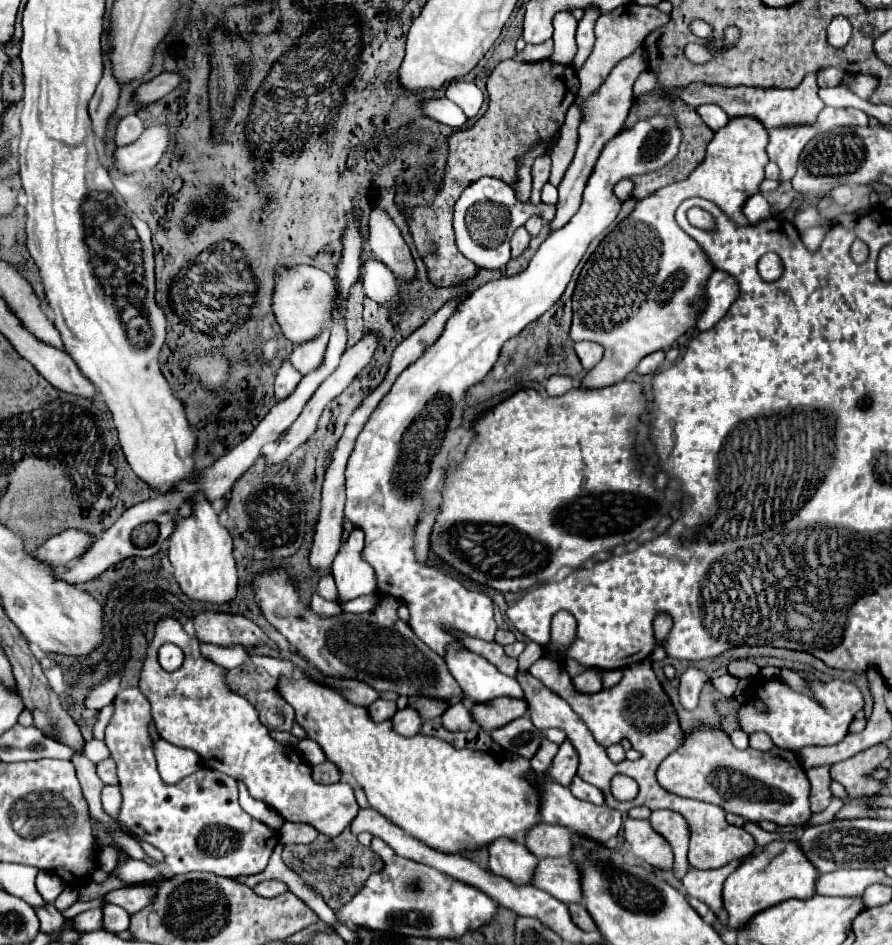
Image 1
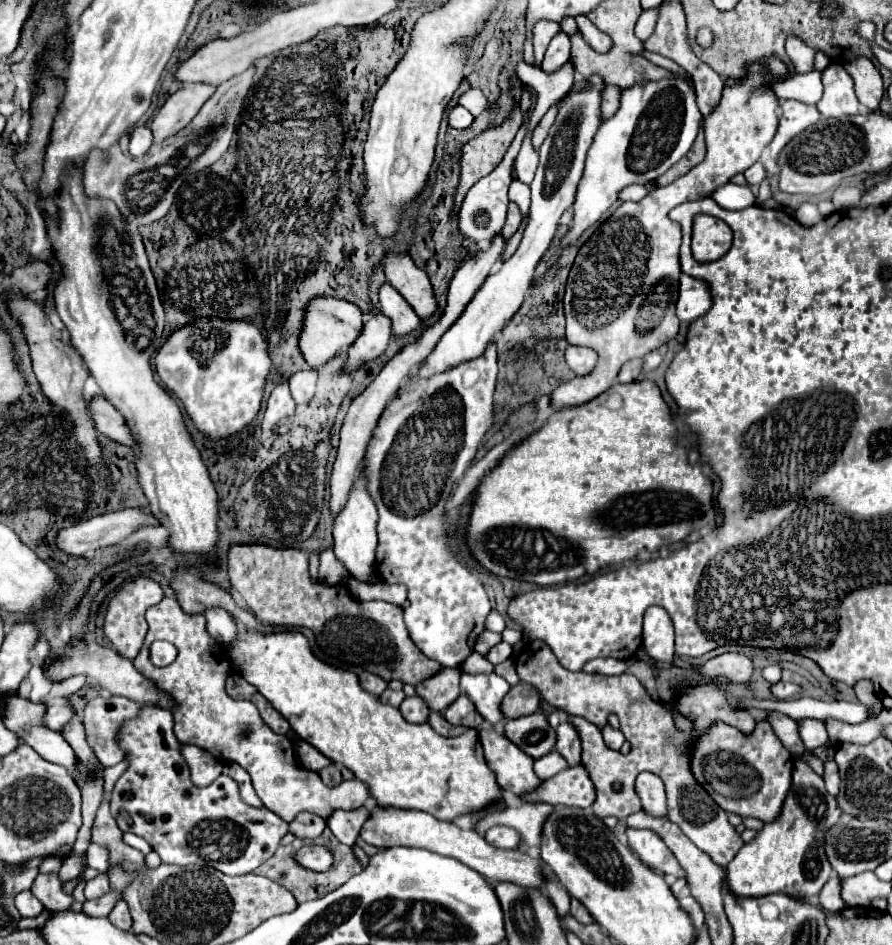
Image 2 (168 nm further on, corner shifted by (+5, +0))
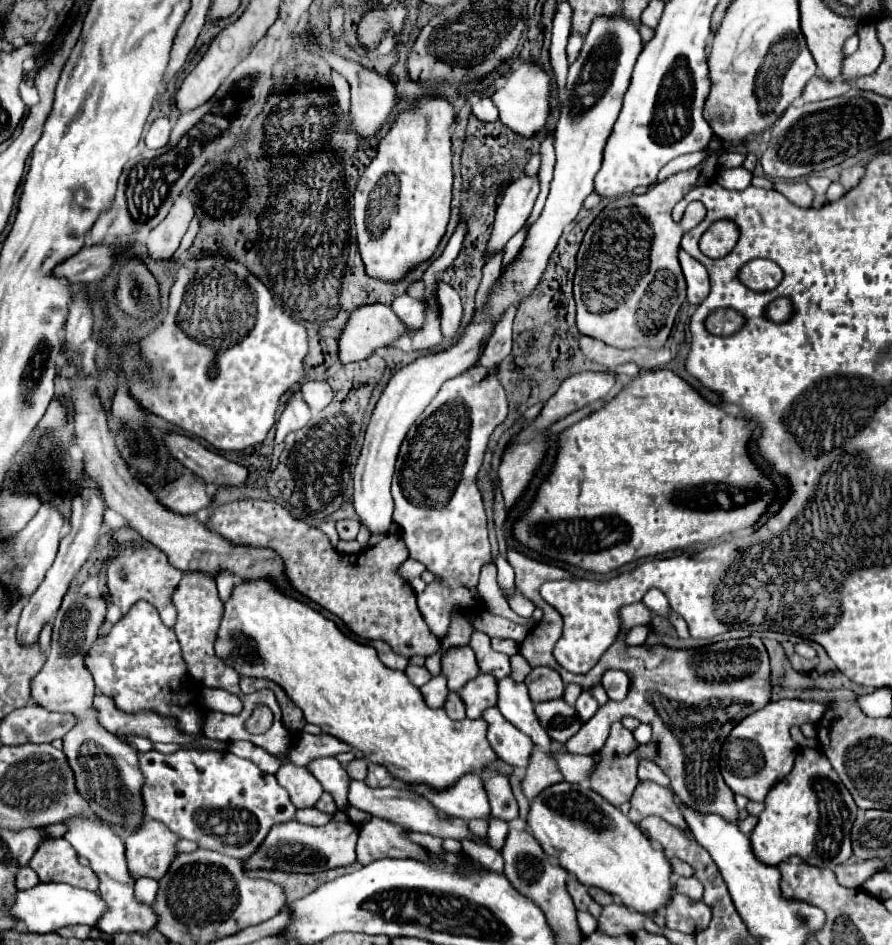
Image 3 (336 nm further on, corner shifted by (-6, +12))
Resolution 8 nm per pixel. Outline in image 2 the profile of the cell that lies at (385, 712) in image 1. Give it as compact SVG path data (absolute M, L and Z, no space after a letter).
M386 689L382 695L380 695L380 699L384 701L384 703L390 703L390 705L394 705L394 707L398 707L402 701L404 701L404 691L394 691L394 689Z

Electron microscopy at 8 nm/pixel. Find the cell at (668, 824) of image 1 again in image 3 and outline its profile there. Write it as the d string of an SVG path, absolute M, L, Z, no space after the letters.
M643 761L643 763L639 763L639 779L641 779L641 781L659 783L661 787L669 787L667 775L665 775L665 773L661 771L661 767L657 767L653 761Z

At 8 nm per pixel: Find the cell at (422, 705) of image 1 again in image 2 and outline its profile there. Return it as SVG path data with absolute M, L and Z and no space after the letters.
M442 667L428 683L418 683L418 695L432 711L444 711L460 695L460 667Z

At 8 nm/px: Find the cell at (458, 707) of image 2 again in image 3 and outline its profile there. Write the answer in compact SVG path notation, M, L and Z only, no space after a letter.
M479 673L459 691L459 697L465 703L469 719L479 719L485 709L495 707L495 695L497 695L495 677L487 673Z

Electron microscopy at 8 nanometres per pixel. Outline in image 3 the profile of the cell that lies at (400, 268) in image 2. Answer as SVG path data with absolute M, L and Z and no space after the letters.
M445 281L437 283L437 301L439 301L439 319L441 319L441 331L447 339L453 339L461 321L461 299L459 293L447 285Z

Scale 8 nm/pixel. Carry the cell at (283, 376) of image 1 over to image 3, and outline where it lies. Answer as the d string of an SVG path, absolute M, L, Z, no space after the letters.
M301 391L291 393L291 397L287 399L287 405L285 405L285 409L283 409L283 413L281 413L279 421L277 421L275 443L281 443L287 433L297 431L297 427L303 427L309 419L311 419L311 409L303 401Z

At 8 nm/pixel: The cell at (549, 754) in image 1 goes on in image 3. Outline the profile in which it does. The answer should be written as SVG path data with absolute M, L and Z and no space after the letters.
M563 749L563 751L553 753L551 757L557 761L559 771L563 773L565 781L581 783L587 779L587 767L591 767L589 755L575 755L575 753L569 753L567 749Z

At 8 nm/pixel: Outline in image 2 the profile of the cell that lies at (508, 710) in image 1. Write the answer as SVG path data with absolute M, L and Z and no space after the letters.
M518 683L516 687L512 687L508 691L508 695L502 701L502 711L506 719L516 719L516 717L524 717L530 713L536 713L540 709L540 691L536 687L532 687L530 683Z

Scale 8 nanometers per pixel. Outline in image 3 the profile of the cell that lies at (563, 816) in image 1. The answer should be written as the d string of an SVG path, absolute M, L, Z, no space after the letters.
M491 707L483 711L483 719L489 723L487 739L493 747L493 751L509 765L513 767L527 767L531 753L533 753L533 743L523 735L513 723L507 723L503 715L499 715L497 707Z

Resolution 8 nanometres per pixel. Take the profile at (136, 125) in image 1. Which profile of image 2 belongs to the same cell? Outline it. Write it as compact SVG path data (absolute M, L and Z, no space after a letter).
M136 127L130 133L130 153L142 157L152 147L152 131L148 127Z

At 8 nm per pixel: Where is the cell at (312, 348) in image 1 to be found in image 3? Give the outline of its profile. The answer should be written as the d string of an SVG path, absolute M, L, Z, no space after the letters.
M303 381L301 383L301 393L305 403L313 409L313 411L321 411L323 407L327 407L333 399L333 391L325 381Z

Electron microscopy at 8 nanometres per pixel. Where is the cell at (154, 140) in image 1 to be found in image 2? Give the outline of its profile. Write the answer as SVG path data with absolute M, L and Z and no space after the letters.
M186 83L176 93L168 95L166 103L160 107L150 125L154 143L160 143L186 127L196 117L206 99L214 93L214 89L216 87L210 83Z

